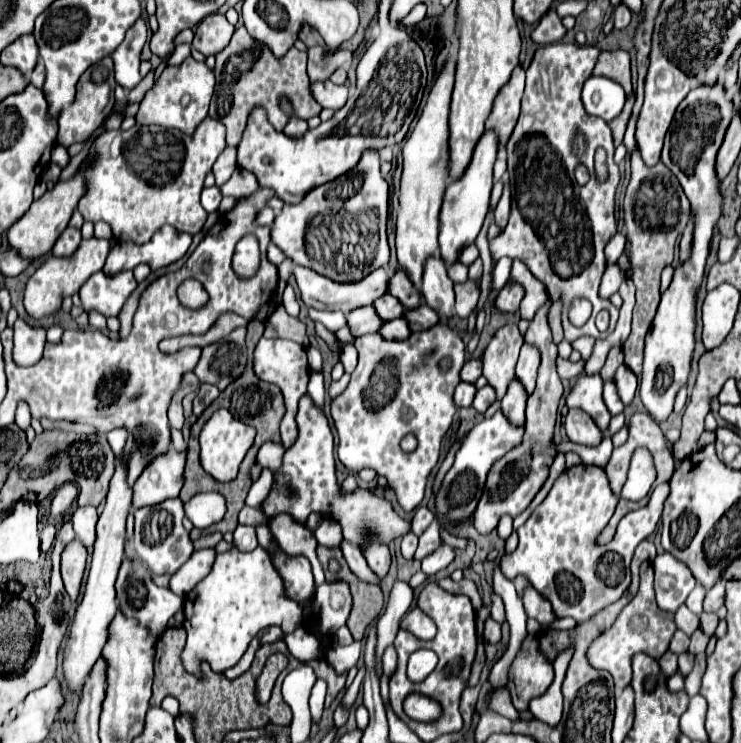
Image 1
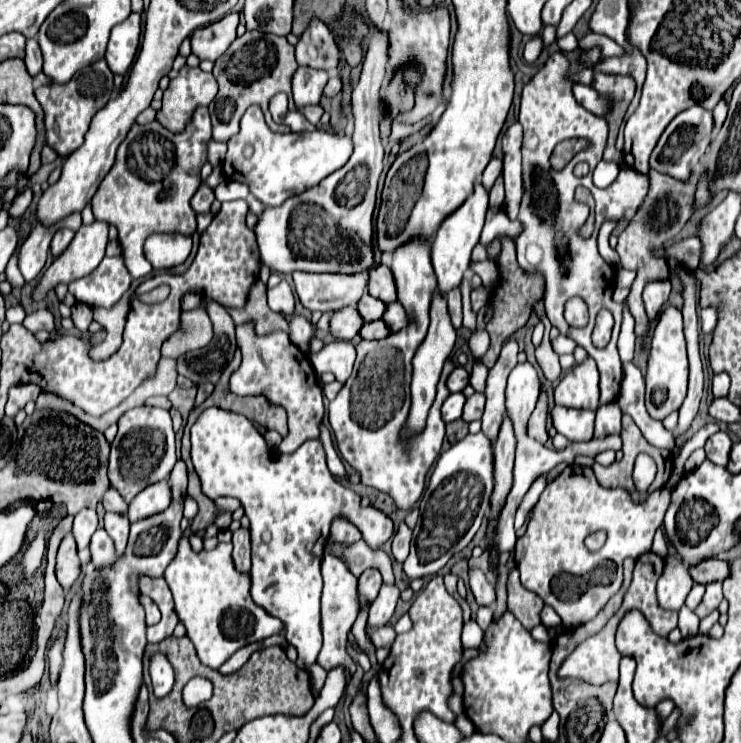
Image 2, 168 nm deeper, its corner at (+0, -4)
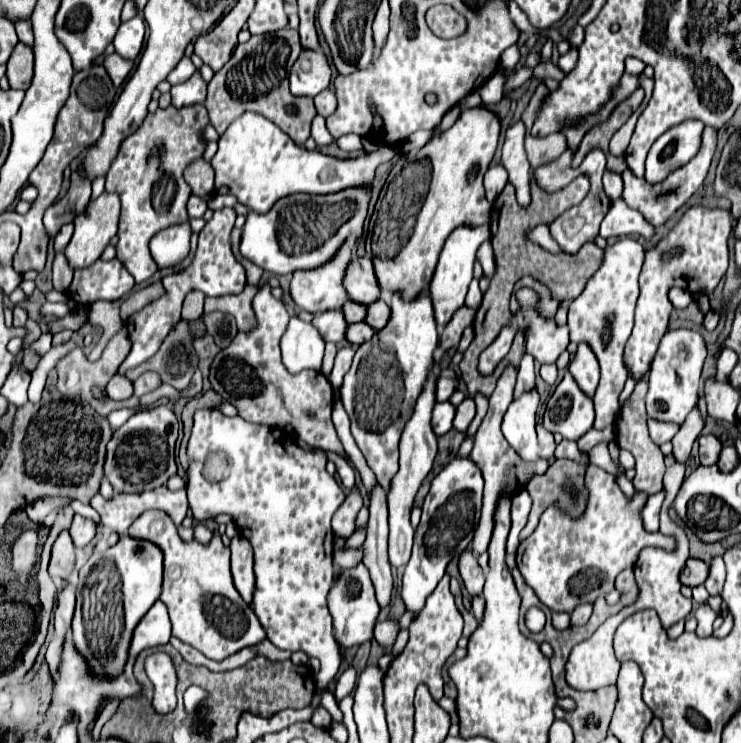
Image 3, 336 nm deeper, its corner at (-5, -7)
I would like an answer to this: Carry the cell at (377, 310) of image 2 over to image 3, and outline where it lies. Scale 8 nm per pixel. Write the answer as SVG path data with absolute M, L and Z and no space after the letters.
M348 300L348 302L342 306L342 312L344 312L346 322L362 322L362 320L364 320L364 308L366 308L366 306Z

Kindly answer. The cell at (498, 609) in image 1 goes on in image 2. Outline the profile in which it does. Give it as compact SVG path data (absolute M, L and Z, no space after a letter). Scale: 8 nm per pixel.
M471 569L469 571L469 585L471 585L471 591L473 591L473 595L475 595L475 599L481 607L493 607L495 589L493 589L493 583L489 581L489 577L483 571Z

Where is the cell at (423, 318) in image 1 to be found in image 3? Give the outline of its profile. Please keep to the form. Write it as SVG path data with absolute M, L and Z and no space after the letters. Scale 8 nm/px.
M378 298L376 302L372 302L372 304L366 306L366 318L364 318L364 322L368 326L372 326L374 330L380 330L388 322L388 312L390 312L388 304Z

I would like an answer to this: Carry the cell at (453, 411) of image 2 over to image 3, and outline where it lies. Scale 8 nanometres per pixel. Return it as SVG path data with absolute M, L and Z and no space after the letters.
M440 402L432 410L432 430L436 436L446 434L452 428L452 416L454 416L454 406L450 402Z

